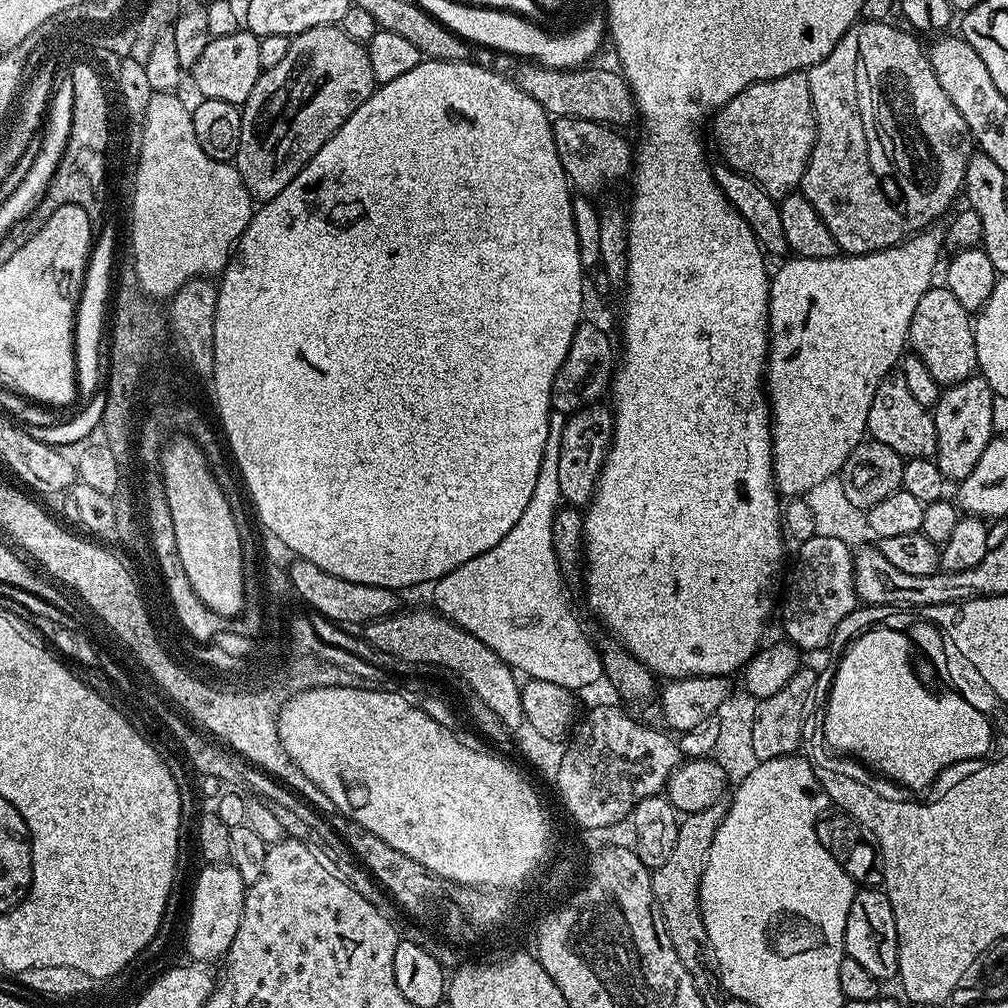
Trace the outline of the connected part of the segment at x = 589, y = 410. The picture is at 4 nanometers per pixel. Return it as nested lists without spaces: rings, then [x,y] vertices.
[[[597,402],[579,408],[563,421],[562,442],[558,450],[558,486],[560,499],[565,505],[584,506],[592,499],[604,459],[608,457],[608,447],[612,445],[613,419],[613,409],[607,403]]]

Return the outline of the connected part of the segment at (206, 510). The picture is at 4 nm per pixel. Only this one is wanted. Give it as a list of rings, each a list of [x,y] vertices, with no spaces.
[[[180,434],[163,447],[158,471],[164,479],[162,495],[168,502],[174,538],[182,567],[190,580],[192,592],[209,613],[223,618],[238,617],[245,609],[244,553],[230,505],[219,488],[213,469],[195,440]]]

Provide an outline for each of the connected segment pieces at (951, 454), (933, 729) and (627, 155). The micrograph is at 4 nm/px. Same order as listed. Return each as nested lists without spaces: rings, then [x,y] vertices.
[[[973,374],[962,382],[949,384],[941,391],[932,412],[932,421],[936,427],[936,454],[934,461],[941,473],[949,481],[964,480],[978,466],[982,450],[993,440],[994,393],[983,376]]]
[[[872,628],[863,632],[843,649],[840,657],[844,657],[836,672],[831,673],[832,688],[823,712],[824,740],[833,748],[829,748],[833,753],[876,767],[879,775],[904,790],[927,789],[951,764],[976,762],[989,755],[994,724],[981,719],[981,710],[975,709],[955,690],[948,690],[945,696],[935,696],[912,670],[912,644],[898,629]]]
[[[558,116],[552,120],[552,133],[558,150],[558,162],[568,175],[571,187],[581,196],[596,198],[596,195],[611,180],[620,180],[634,168],[634,148],[624,136],[619,136],[615,127],[582,118]]]

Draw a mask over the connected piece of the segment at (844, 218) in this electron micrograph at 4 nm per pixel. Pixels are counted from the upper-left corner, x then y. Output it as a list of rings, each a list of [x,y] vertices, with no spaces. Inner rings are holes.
[[[879,20],[857,22],[850,30],[846,30],[838,46],[834,46],[834,50],[830,50],[830,54],[826,54],[822,62],[807,69],[813,110],[816,112],[816,141],[809,156],[808,168],[805,170],[802,194],[808,199],[810,206],[818,210],[822,222],[826,222],[826,230],[830,230],[834,242],[844,254],[865,256],[867,252],[891,248],[901,240],[906,240],[909,236],[914,236],[917,232],[923,232],[925,228],[935,225],[939,221],[936,219],[951,206],[952,199],[961,195],[966,166],[969,158],[974,154],[972,134],[967,128],[965,118],[962,118],[962,114],[950,100],[950,95],[942,90],[942,85],[938,82],[934,67],[931,65],[929,49],[925,45],[920,45],[919,35],[903,27],[900,28],[895,28],[892,22]]]

